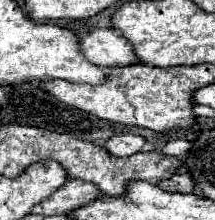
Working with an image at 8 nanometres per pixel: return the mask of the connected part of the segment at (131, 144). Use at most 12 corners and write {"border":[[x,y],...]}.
{"border":[[131,133],[115,135],[105,149],[115,157],[131,157],[141,151],[145,139]]}

